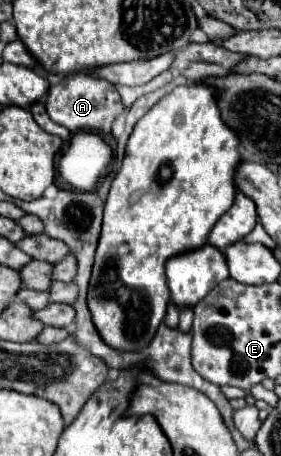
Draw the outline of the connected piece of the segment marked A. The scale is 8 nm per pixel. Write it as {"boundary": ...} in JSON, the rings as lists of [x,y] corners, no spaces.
{"boundary":[[[74,74],[62,78],[58,84],[52,84],[48,88],[46,110],[56,124],[66,126],[70,132],[78,132],[84,128],[110,132],[114,118],[122,112],[122,102],[114,84],[102,78],[94,78],[92,74]]]}

